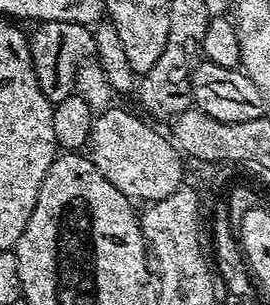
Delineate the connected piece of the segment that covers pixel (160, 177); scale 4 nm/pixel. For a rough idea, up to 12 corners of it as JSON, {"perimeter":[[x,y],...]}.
{"perimeter":[[117,106],[91,124],[89,157],[126,197],[184,185],[174,141]]}

